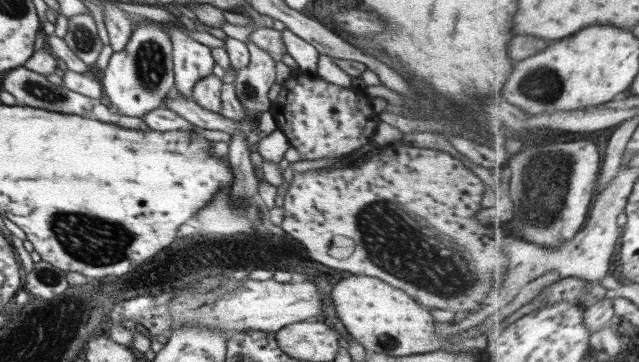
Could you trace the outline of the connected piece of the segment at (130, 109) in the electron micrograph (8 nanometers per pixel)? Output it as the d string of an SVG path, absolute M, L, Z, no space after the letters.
M145 19L140 23L139 27L132 29L132 35L121 51L113 52L108 65L103 70L103 78L100 81L104 89L104 101L116 105L122 115L129 115L140 118L144 113L157 109L158 107L165 107L165 99L167 94L175 87L174 80L174 63L172 42L170 35L159 22L154 22Z

